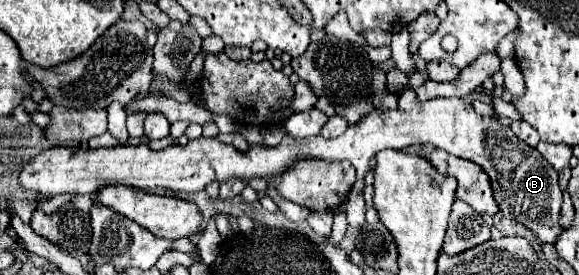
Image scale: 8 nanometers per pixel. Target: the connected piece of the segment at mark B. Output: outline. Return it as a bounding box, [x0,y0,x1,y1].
[18,85,562,243]

